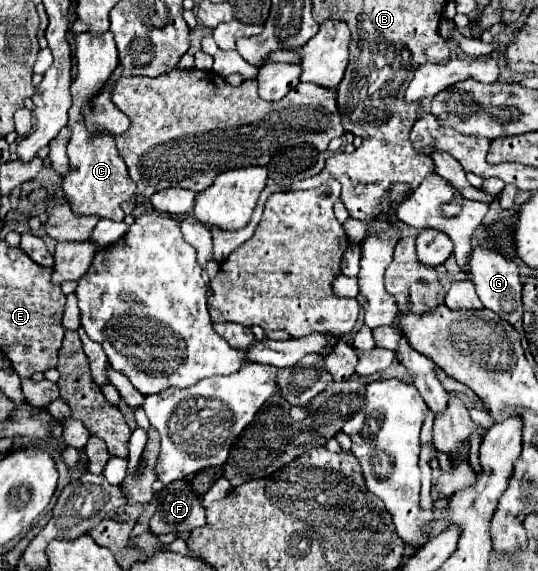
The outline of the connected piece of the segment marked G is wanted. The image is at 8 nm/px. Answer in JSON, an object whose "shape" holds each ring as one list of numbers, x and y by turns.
{"shape":[[478,244,468,254,468,278,474,282,476,292,488,310,494,310,510,324,516,324,522,318,522,282,514,260,502,256,498,250,486,244]]}

